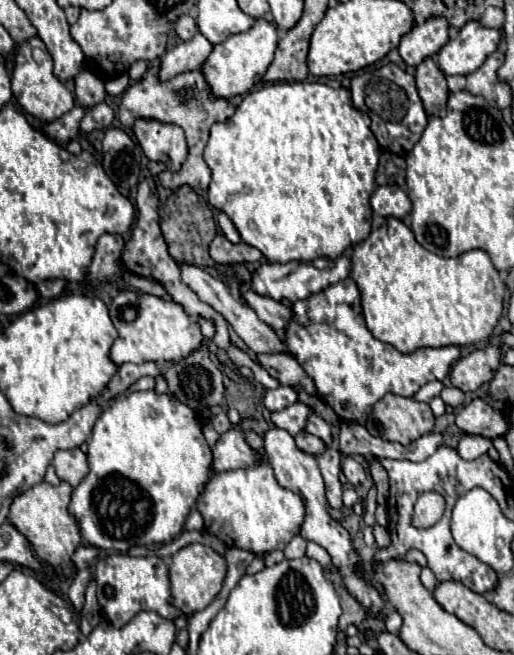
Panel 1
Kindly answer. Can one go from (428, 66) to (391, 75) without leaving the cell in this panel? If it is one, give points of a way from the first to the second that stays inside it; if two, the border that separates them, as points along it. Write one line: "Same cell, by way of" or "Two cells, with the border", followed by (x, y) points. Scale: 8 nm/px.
Two cells, with the border (412, 72), (418, 94), (424, 105), (424, 110), (429, 117)

